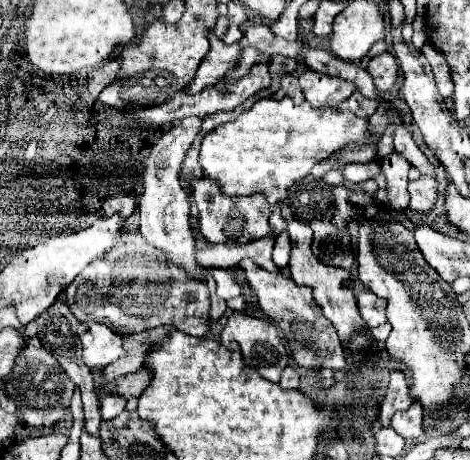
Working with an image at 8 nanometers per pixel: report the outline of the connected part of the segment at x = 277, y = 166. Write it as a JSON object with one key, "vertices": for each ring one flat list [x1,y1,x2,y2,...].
{"vertices":[[260,98,234,122,226,122,204,134,198,162,204,174,218,182,224,196,252,196,260,192,270,204,276,204,288,198,290,188,308,176,318,160,332,156,348,142,360,144,366,136,368,122,352,112,338,112,336,108,314,110,308,102,296,106,290,98,280,102]]}

